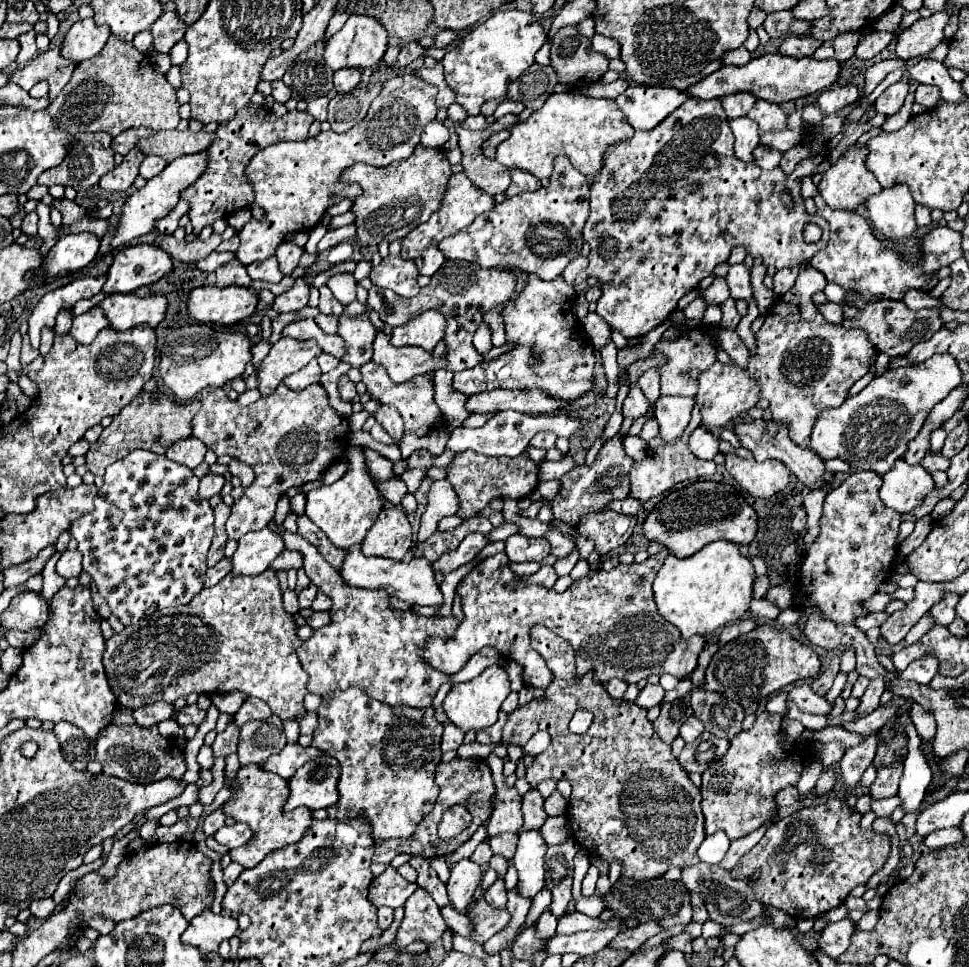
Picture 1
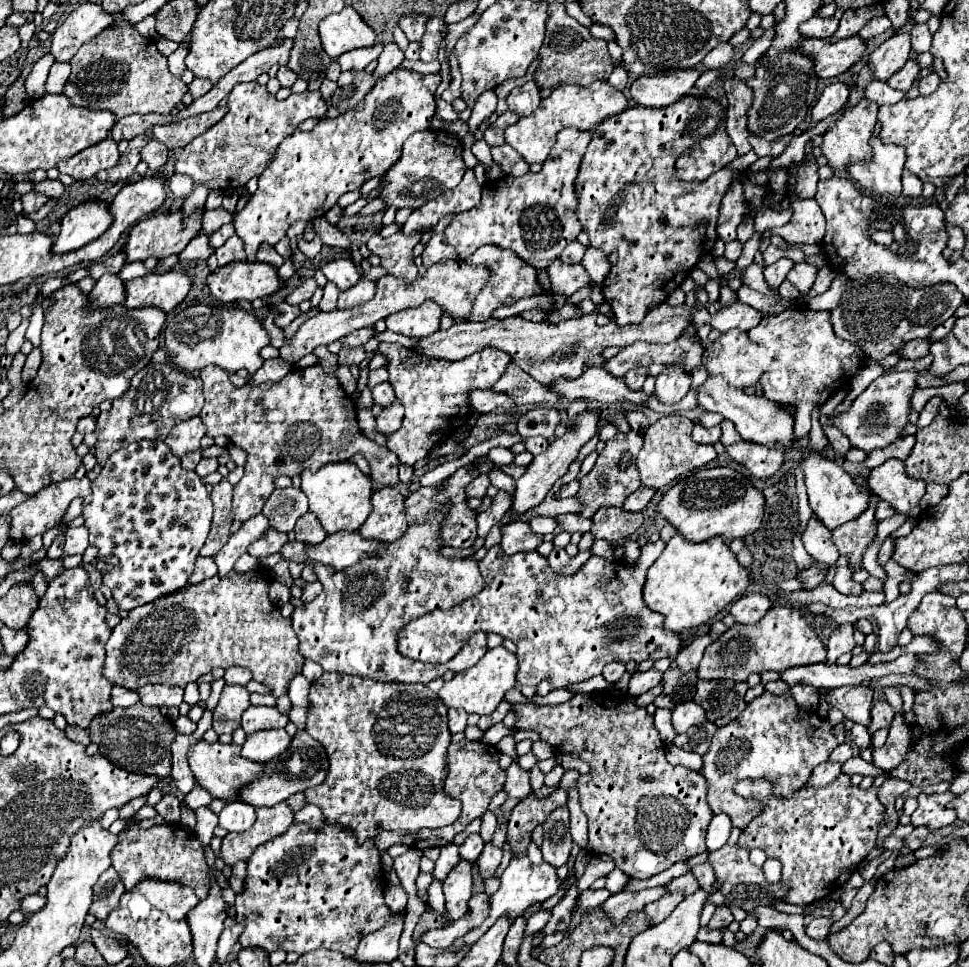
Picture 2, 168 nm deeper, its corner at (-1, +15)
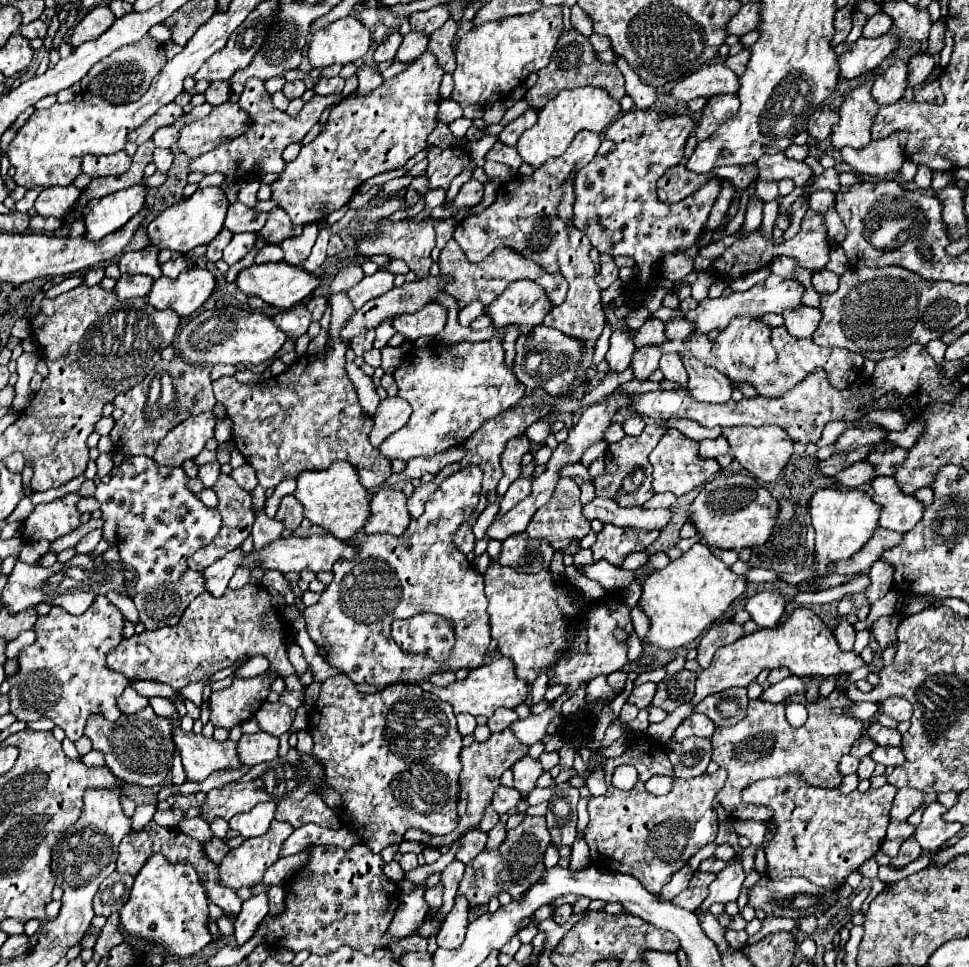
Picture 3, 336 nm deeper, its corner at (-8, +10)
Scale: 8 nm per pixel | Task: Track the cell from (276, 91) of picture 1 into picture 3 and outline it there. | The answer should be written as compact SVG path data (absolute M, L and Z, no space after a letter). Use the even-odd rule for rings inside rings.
M294 80L294 82L286 82L282 92L286 94L286 98L300 98L306 92L306 84L302 80Z

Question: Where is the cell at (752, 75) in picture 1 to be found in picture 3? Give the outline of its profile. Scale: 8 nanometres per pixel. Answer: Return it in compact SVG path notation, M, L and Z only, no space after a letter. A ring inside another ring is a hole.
M892 34L880 38L858 38L856 44L838 44L834 52L838 54L840 78L858 78L864 72L874 70L880 62L898 46L898 38Z

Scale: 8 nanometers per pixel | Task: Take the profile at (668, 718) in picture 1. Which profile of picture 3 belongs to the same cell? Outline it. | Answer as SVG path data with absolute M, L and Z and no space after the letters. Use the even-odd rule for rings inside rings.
M682 670L672 676L666 676L658 684L658 692L652 700L652 706L658 706L668 714L674 712L680 704L690 702L694 698L694 682L696 682L696 672L690 670Z

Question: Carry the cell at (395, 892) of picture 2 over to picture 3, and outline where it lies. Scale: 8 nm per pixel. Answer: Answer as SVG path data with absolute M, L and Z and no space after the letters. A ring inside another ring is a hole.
M438 884L438 886L434 886L434 888L430 888L430 890L426 890L426 892L424 892L424 900L426 900L426 904L428 904L432 910L436 910L436 908L440 908L440 906L442 906L442 896L442 884Z

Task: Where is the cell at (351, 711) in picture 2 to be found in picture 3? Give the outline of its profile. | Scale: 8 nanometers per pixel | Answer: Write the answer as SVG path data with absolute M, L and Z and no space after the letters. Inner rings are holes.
M338 674L338 676L328 678L322 684L318 702L312 708L312 712L310 712L310 734L314 738L314 750L312 752L326 766L326 778L324 780L326 780L328 788L332 788L342 798L342 804L340 804L340 810L338 810L338 818L340 818L342 826L346 826L348 830L352 830L360 838L360 842L368 844L368 848L372 852L380 852L386 846L400 844L404 832L410 830L410 828L420 828L424 832L444 836L444 834L452 832L458 826L458 812L456 812L456 804L458 804L458 774L462 770L458 756L460 756L460 748L462 748L462 736L456 730L456 716L452 712L452 706L448 706L446 702L442 702L436 694L426 692L420 686L412 686L412 684L392 684L388 688L380 690L380 692L362 694L362 692L356 690L356 686L352 684L352 680L348 676Z

